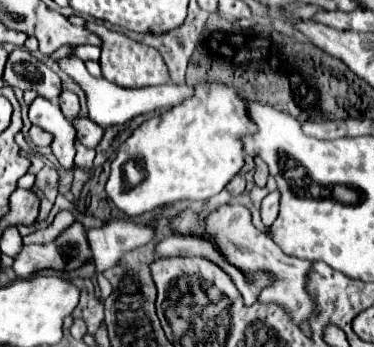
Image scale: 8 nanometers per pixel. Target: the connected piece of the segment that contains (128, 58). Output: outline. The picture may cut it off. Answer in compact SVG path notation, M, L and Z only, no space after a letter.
M86 23L86 29L90 29L92 33L100 35L102 39L102 57L100 57L100 67L104 73L104 79L118 83L120 87L146 87L146 85L164 85L170 81L168 75L168 67L162 61L162 55L142 43L132 41L130 37L126 37L124 33L116 33L106 29L104 25L96 25L96 23Z

